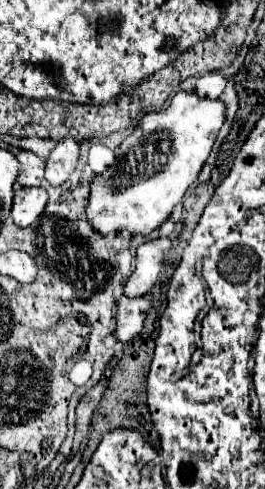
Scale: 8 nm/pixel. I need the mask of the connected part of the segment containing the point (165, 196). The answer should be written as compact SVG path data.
M184 91L174 95L168 109L146 113L138 121L134 133L120 143L116 163L90 181L86 217L92 229L100 235L120 233L120 231L130 231L132 235L148 235L150 231L158 229L170 217L172 209L180 203L186 189L194 183L194 179L202 171L202 165L208 159L216 135L226 119L224 113L226 107L222 101L202 99L196 93L184 93Z

